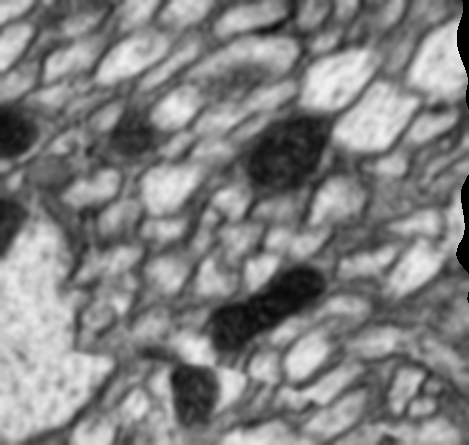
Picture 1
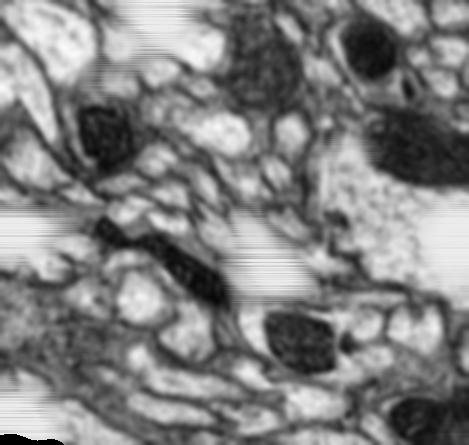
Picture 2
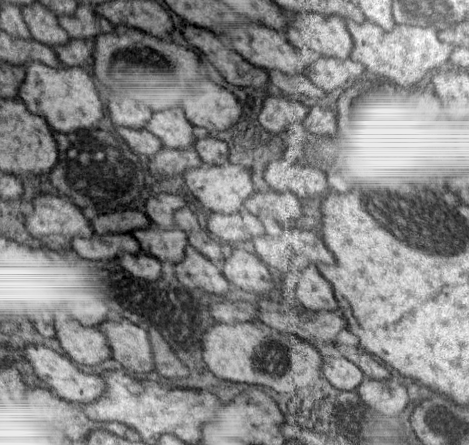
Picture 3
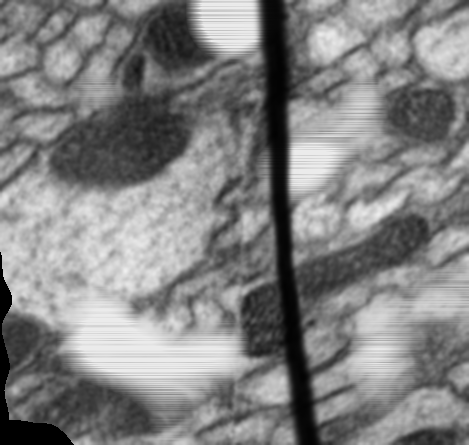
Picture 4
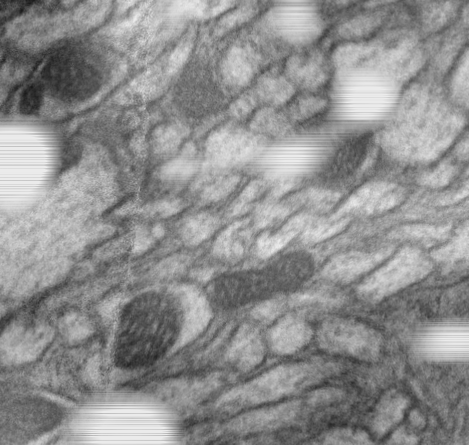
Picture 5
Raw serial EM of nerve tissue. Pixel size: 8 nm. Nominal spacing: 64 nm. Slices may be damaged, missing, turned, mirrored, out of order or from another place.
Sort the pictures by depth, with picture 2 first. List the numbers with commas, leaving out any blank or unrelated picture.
2, 4, 5, 1, 3

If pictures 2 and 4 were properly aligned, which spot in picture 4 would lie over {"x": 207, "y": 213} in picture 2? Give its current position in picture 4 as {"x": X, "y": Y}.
{"x": 326, "y": 193}

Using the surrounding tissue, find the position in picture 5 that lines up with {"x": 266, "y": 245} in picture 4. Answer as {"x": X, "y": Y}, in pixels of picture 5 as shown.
{"x": 157, "y": 255}

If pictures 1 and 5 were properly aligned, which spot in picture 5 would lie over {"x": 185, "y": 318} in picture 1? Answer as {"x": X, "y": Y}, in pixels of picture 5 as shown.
{"x": 189, "y": 275}

